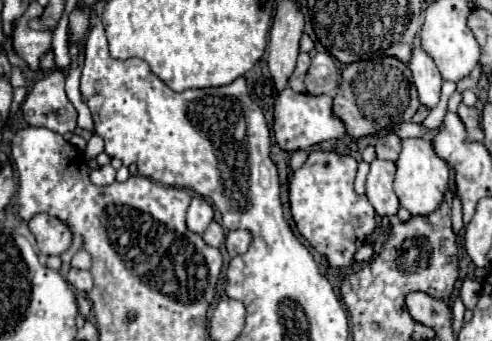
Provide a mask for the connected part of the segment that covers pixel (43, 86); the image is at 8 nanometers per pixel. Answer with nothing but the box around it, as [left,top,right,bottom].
[22,69,76,133]

